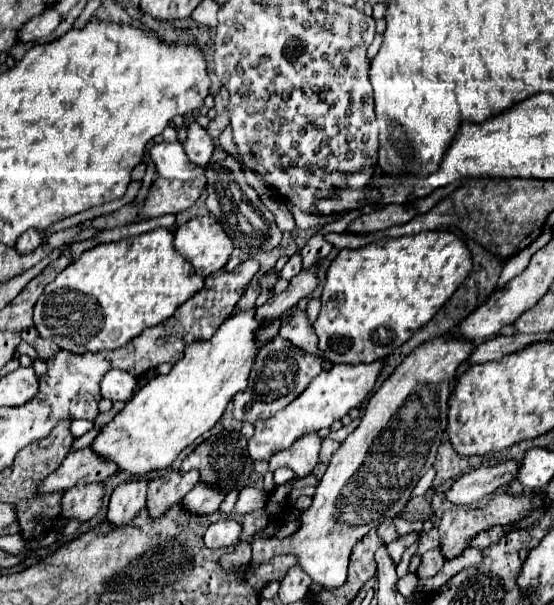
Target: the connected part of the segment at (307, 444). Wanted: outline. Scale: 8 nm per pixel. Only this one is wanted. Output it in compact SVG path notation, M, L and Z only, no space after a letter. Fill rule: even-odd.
M304 434L304 438L298 438L288 450L276 452L268 464L268 472L264 476L264 490L271 491L275 487L273 472L280 466L288 466L294 470L296 476L306 476L314 470L318 462L318 452L320 452L320 436L318 434Z

